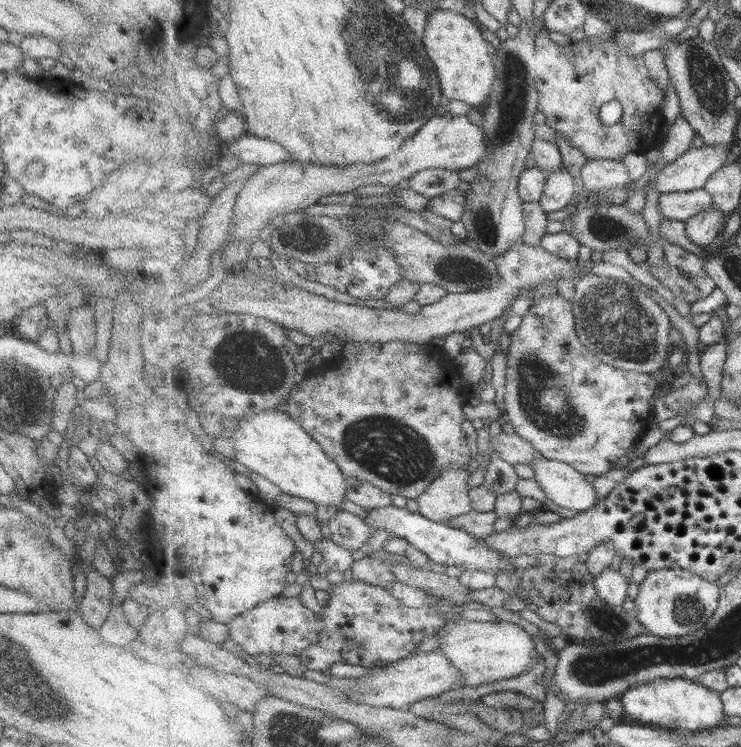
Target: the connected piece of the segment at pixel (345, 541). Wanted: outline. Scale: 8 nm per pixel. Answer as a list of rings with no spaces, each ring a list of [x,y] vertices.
[[[339,510],[327,523],[331,540],[350,551],[359,550],[371,536],[375,528],[369,526],[365,518],[357,514]]]

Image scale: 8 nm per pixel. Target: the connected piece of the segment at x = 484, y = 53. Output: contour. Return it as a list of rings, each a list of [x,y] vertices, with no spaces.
[[[437,10],[428,16],[423,40],[428,55],[436,64],[443,97],[447,100],[461,100],[472,107],[486,106],[497,80],[493,48],[481,34],[479,26],[463,14]]]

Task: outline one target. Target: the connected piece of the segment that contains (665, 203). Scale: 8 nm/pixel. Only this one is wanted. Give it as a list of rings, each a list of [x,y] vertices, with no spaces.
[[[705,188],[661,194],[659,211],[666,220],[685,222],[703,211],[715,209],[713,195]]]

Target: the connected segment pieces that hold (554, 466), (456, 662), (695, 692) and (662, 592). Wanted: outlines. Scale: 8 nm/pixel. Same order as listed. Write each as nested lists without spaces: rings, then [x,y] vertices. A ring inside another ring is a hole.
[[[541,455],[531,462],[531,466],[547,499],[555,505],[581,513],[597,505],[599,495],[595,491],[595,484],[587,482],[585,475],[571,464],[549,460]]]
[[[469,617],[459,622],[449,622],[436,634],[440,638],[438,651],[450,660],[450,663],[462,674],[463,686],[497,685],[507,678],[518,676],[529,670],[535,662],[535,643],[521,626],[502,621],[491,620],[476,622]]]
[[[679,677],[676,679],[660,678],[649,682],[637,683],[629,687],[619,701],[624,707],[624,713],[641,722],[656,724],[663,729],[679,731],[708,731],[721,725],[725,718],[725,704],[722,695],[705,685],[697,684],[692,679]]]
[[[687,570],[651,571],[639,585],[638,595],[633,600],[637,618],[647,628],[646,632],[660,637],[676,637],[704,630],[709,619],[720,607],[721,587],[715,581],[705,580]]]

